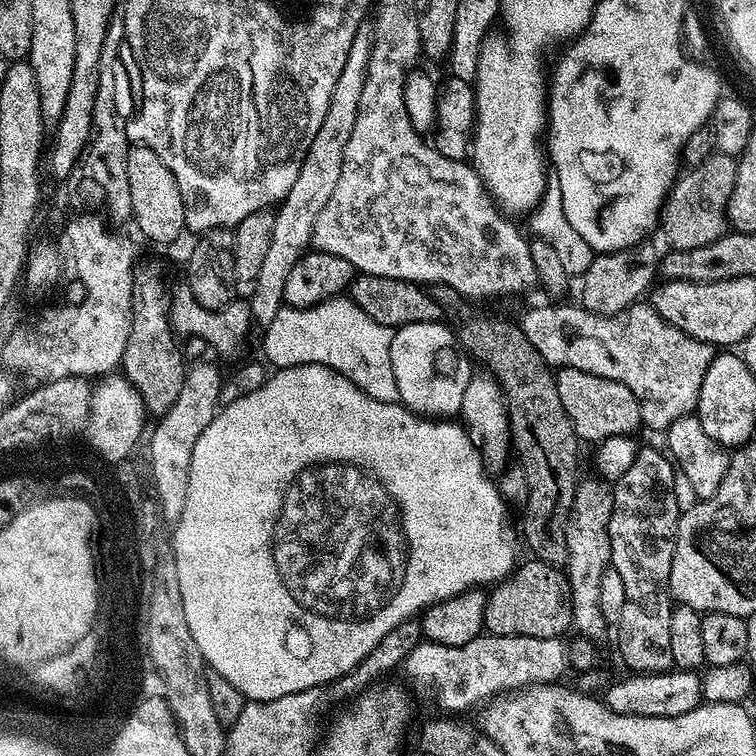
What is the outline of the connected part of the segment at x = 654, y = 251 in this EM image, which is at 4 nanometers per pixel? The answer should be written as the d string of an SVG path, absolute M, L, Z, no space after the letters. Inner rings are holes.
M641 242L633 248L623 248L617 252L601 252L596 254L590 266L582 275L584 285L580 288L579 303L587 312L596 316L613 316L631 304L637 303L640 296L653 287L657 279L662 248L656 244Z

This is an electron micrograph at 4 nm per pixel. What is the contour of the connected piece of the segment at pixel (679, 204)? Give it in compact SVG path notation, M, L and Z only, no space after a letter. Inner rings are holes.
M715 151L706 162L687 169L672 185L658 213L658 224L673 251L709 245L729 229L728 199L736 181L736 162L735 156Z

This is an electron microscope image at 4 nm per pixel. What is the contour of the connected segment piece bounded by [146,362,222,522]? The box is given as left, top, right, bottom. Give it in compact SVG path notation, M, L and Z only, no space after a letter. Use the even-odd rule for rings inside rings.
M196 362L193 364L196 364L187 369L184 373L184 381L182 382L182 390L180 393L178 393L178 399L174 401L174 406L170 406L170 410L166 410L163 414L163 416L159 417L155 421L156 423L156 429L151 432L150 435L147 437L148 440L148 451L146 451L146 457L148 460L148 466L147 471L149 473L152 472L152 482L156 486L156 500L158 503L160 503L160 512L162 515L165 516L166 519L168 519L168 522L175 522L178 517L182 514L182 506L186 506L186 489L190 487L190 458L194 458L194 446L198 442L198 437L202 435L202 430L206 430L206 426L210 426L210 422L214 419L216 416L216 413L218 409L221 407L219 402L219 390L222 383L222 375L220 376L220 372L218 369L215 368L212 364L200 364L204 362Z

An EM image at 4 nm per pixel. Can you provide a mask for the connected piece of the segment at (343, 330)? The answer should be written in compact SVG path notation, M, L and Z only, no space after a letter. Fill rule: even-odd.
M347 295L333 296L309 308L280 308L278 314L274 314L274 322L270 322L263 332L263 359L269 365L272 363L273 369L321 364L350 378L358 390L370 394L370 398L378 398L378 402L394 404L400 399L394 366L390 366L393 329L382 322L374 322L374 318Z

